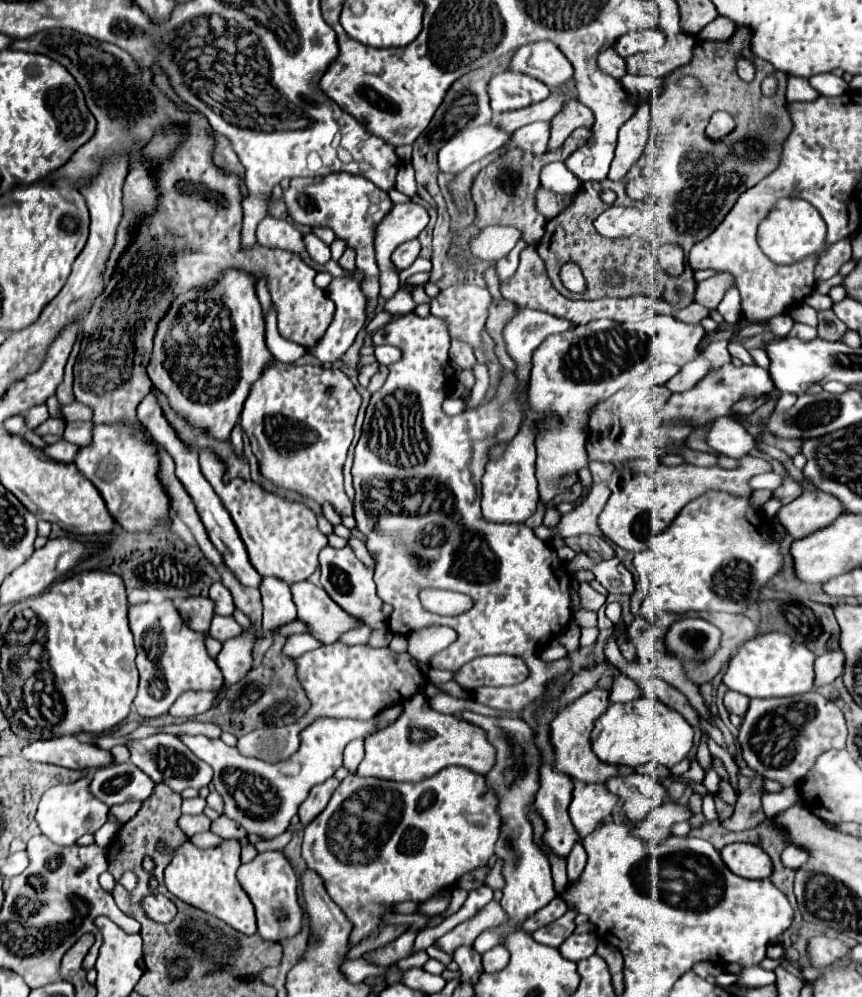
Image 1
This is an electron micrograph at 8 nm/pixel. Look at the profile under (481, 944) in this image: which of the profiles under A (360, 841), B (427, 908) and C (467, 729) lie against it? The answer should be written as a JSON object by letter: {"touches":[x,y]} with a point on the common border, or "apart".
{"A":{"touches":[496,811]},"B":"apart","C":{"touches":[484,736]}}

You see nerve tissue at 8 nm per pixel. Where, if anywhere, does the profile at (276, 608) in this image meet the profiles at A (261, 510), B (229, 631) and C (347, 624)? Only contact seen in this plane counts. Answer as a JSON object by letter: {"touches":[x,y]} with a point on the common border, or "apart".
{"A":{"touches":[277,579]},"B":"apart","C":{"touches":[293,601]}}

